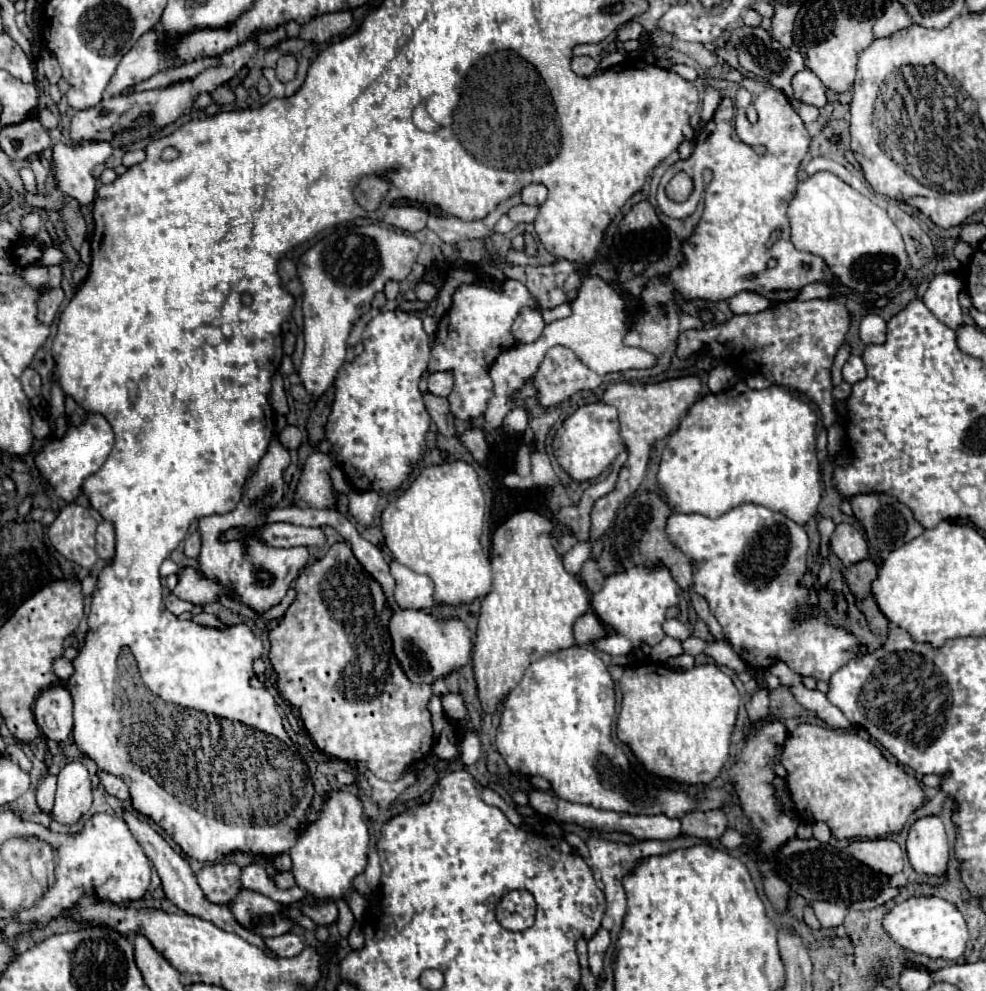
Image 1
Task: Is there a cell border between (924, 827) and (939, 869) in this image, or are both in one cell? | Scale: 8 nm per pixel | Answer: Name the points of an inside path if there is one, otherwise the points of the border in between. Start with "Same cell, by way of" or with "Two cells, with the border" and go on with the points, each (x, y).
Same cell, by way of (934, 848)

